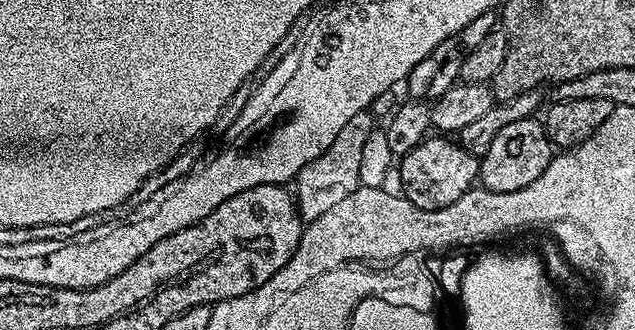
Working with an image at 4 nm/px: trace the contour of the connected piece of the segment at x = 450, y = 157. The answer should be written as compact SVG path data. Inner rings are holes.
M445 135L426 136L425 140L417 144L410 153L406 153L400 158L399 167L400 163L400 192L411 203L415 203L415 207L420 209L451 207L451 203L455 203L455 199L459 199L464 193L468 193L470 189L474 188L475 182L479 177L479 159L475 155L471 155L456 140L450 139Z

